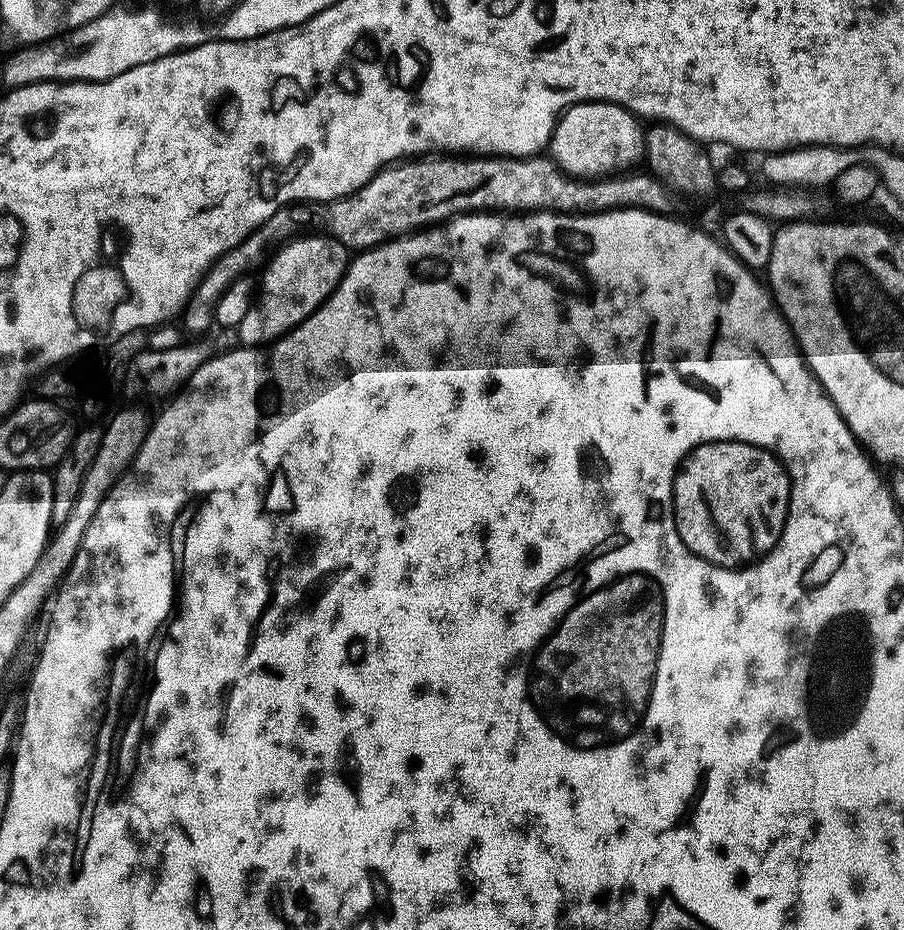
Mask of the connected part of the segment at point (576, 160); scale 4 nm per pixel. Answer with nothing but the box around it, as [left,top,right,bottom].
[550,104,642,178]

